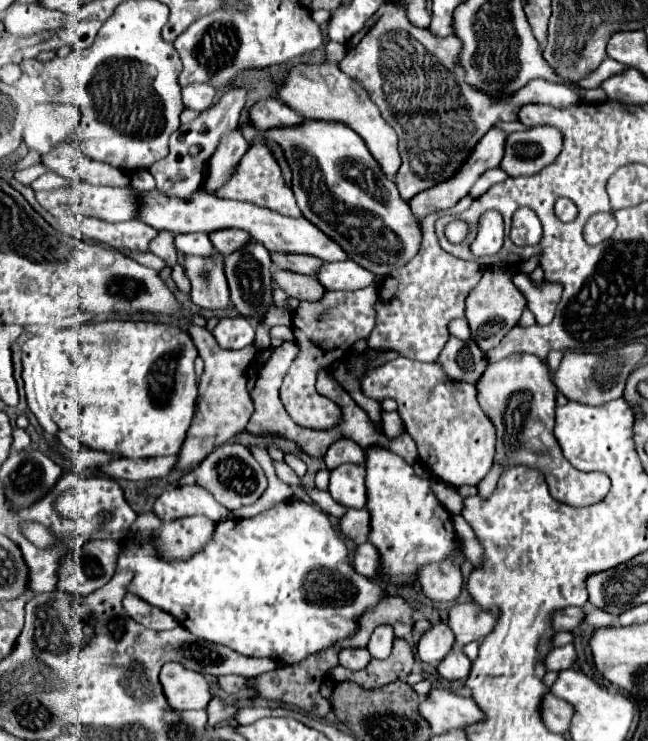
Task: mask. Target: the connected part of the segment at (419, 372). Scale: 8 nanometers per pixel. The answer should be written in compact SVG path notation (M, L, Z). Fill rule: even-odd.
M406 357L382 363L362 379L362 393L376 401L386 397L398 403L404 431L418 447L418 459L430 471L432 479L454 487L478 485L492 467L494 425L476 401L476 387L464 381L450 381L438 361L420 363Z

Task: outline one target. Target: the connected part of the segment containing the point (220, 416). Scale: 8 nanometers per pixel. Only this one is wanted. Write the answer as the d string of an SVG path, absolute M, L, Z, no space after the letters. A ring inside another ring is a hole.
M188 325L190 337L194 337L194 343L198 349L202 349L202 359L204 359L204 369L208 375L200 375L198 379L198 399L196 399L196 413L192 419L192 425L186 433L184 445L178 451L178 463L174 469L188 469L200 463L214 447L228 443L232 437L236 437L240 431L246 429L246 423L250 421L250 415L254 411L252 399L248 395L247 376L248 369L254 355L256 347L248 345L238 351L228 351L220 349L212 337L202 327ZM202 343L202 345L200 345Z

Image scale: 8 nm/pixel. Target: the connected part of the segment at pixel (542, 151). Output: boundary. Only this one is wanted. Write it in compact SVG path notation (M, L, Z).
M536 125L528 131L516 131L506 137L504 159L500 167L510 177L528 177L548 167L562 149L562 133L550 125Z

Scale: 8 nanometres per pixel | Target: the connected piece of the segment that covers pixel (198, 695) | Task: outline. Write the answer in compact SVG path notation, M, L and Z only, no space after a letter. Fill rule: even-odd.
M166 663L160 671L160 683L168 705L176 711L206 709L210 701L206 679L180 663Z

